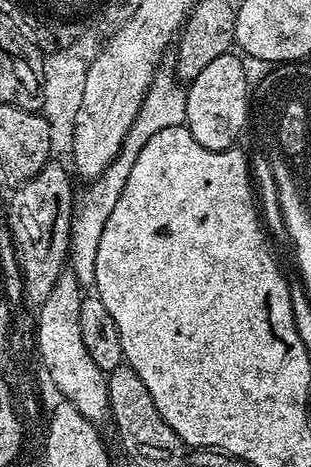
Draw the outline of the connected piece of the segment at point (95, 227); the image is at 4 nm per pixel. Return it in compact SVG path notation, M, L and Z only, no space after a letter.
M164 57L159 63L159 71L147 95L143 98L141 109L129 129L125 133L125 141L121 145L118 157L107 166L107 170L94 176L91 183L78 196L71 212L71 249L69 252L69 269L77 277L84 289L94 288L97 277L97 245L101 245L101 233L105 230L105 221L109 221L109 213L117 205L117 197L121 197L121 189L125 189L125 181L129 181L129 169L141 157L141 149L149 145L149 140L161 129L182 127L187 122L187 87L175 75L175 60Z

